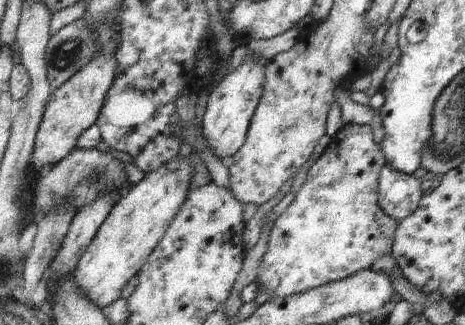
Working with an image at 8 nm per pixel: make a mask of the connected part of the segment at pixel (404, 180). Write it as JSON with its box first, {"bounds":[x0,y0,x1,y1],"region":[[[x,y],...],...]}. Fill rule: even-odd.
{"bounds":[376,164,423,224],"region":[[[385,164],[380,170],[376,186],[378,207],[398,224],[418,207],[420,198],[423,196],[422,190],[419,188],[421,181],[421,179],[414,178],[414,176],[391,170]]]}

